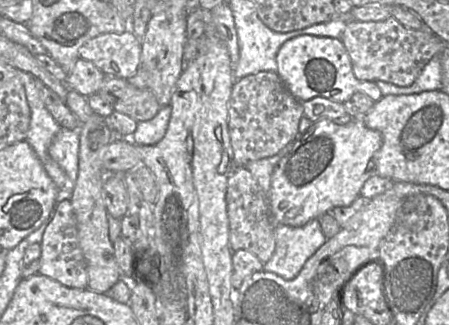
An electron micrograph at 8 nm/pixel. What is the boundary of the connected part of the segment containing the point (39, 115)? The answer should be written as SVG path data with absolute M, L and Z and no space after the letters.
M16 70L16 73L24 86L31 111L31 121L24 140L29 143L41 161L51 159L48 156L48 148L61 127L45 107L32 77L20 70Z

